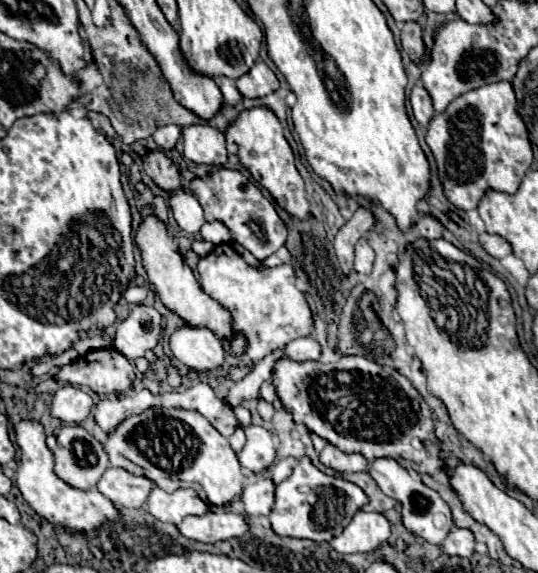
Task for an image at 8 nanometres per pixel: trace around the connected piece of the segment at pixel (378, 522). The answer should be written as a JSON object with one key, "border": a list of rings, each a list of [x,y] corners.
{"border":[[[358,511],[340,537],[330,541],[338,553],[368,553],[380,547],[390,537],[390,521],[382,513]]]}

